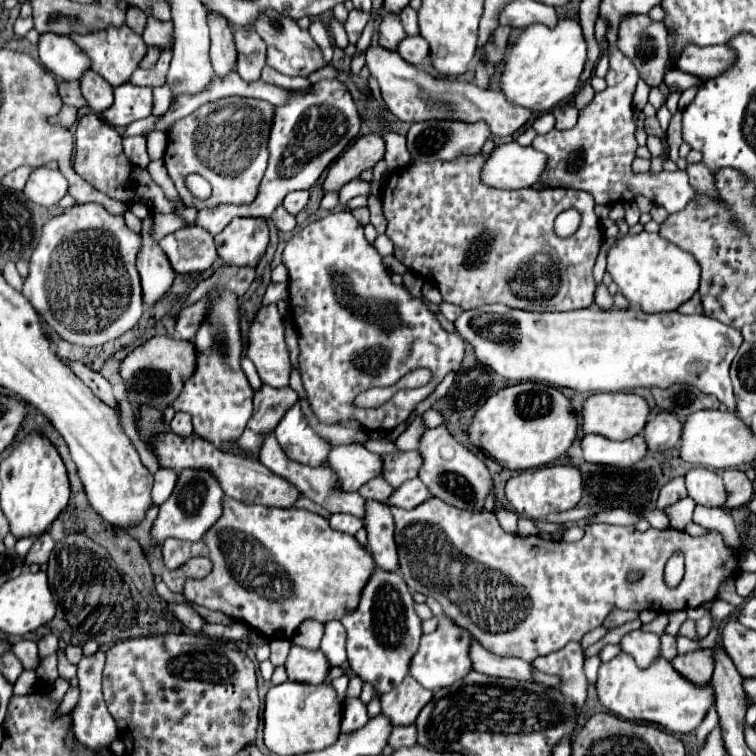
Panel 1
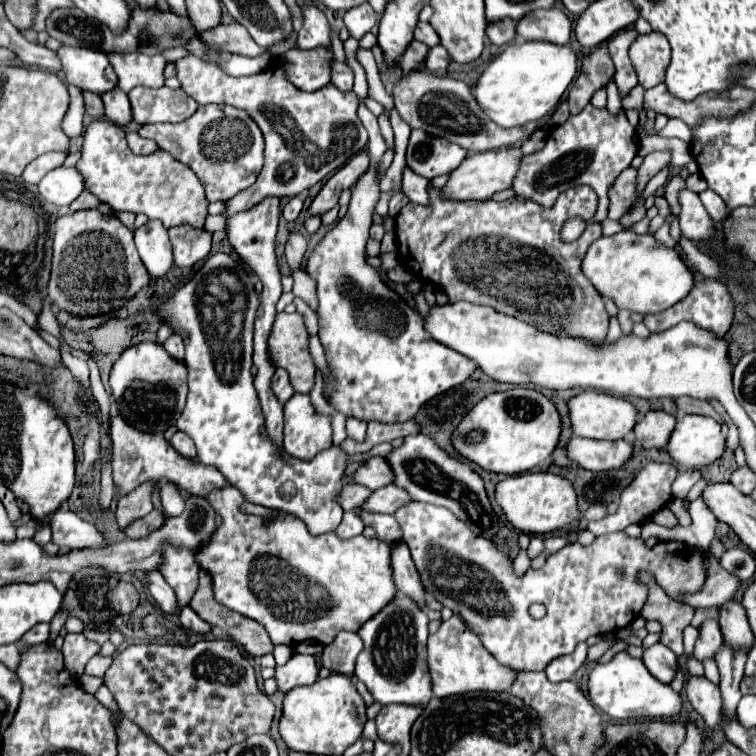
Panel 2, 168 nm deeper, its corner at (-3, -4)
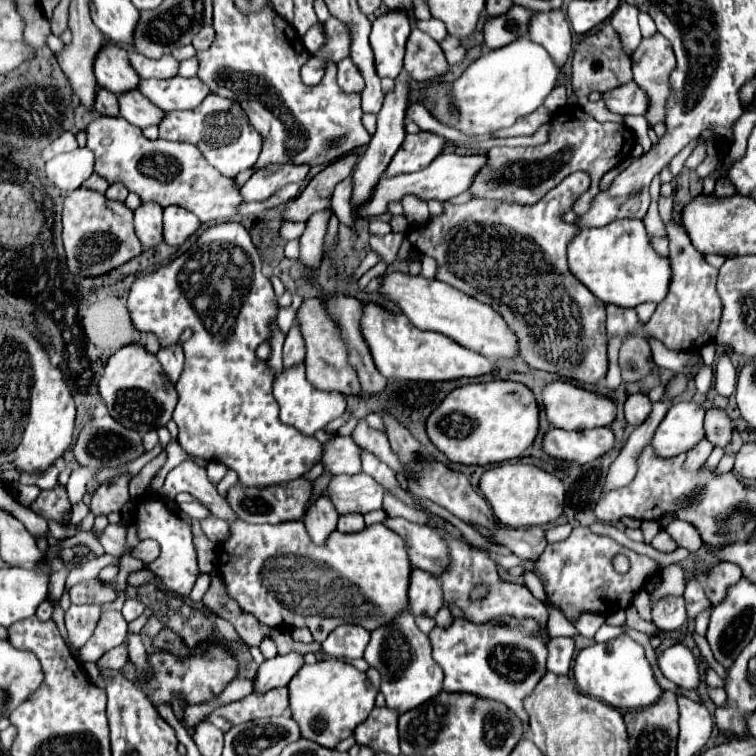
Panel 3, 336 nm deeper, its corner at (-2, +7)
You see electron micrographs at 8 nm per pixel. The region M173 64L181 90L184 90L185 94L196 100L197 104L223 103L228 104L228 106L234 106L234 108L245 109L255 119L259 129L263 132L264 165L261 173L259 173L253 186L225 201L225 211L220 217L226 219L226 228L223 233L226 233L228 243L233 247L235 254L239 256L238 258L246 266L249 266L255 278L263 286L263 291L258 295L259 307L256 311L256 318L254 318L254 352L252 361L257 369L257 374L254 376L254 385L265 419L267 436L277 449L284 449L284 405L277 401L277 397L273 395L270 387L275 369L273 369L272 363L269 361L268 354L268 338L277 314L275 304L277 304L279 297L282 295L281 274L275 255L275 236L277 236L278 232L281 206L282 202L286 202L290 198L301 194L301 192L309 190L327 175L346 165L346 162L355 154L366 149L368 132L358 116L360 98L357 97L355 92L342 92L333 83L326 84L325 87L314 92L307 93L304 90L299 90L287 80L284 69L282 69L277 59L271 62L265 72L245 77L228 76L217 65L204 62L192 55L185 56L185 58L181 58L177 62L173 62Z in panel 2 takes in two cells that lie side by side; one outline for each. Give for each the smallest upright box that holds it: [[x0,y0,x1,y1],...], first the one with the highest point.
[[173,55,368,218],[226,197,284,449]]

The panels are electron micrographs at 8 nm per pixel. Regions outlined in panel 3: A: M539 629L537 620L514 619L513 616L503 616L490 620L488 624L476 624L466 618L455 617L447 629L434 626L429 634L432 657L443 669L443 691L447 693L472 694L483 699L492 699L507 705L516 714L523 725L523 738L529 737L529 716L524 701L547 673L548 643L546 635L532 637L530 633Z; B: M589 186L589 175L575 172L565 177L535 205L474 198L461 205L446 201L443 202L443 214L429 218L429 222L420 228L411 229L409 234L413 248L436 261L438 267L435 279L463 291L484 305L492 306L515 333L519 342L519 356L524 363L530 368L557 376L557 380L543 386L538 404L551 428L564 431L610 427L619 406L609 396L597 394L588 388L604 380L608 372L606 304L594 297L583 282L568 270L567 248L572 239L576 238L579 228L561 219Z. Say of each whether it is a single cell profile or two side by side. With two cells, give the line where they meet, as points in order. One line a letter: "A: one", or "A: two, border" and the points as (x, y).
A: one
B: two, border (558, 379), (573, 380), (587, 387)

